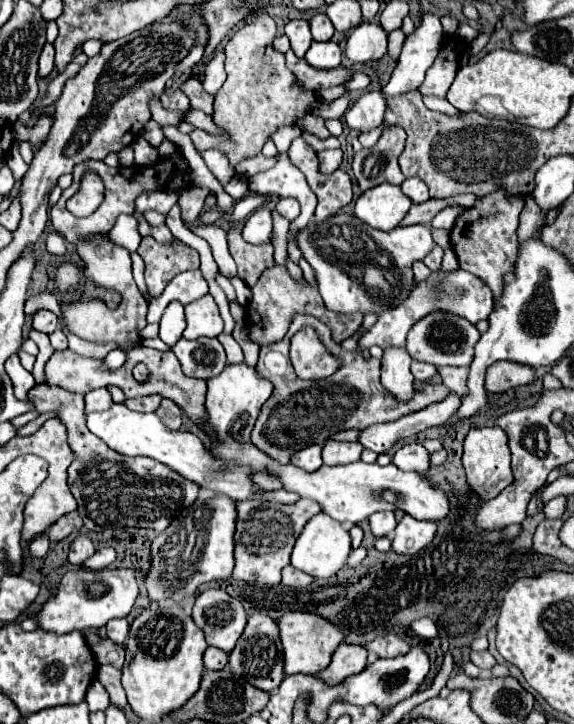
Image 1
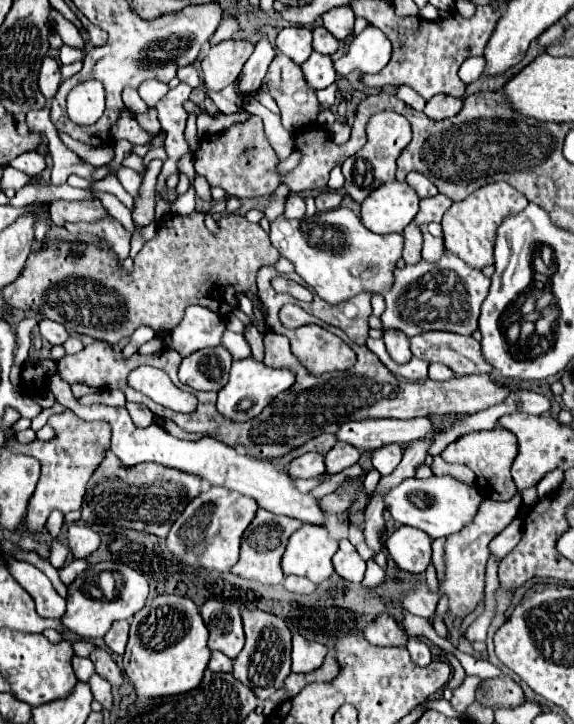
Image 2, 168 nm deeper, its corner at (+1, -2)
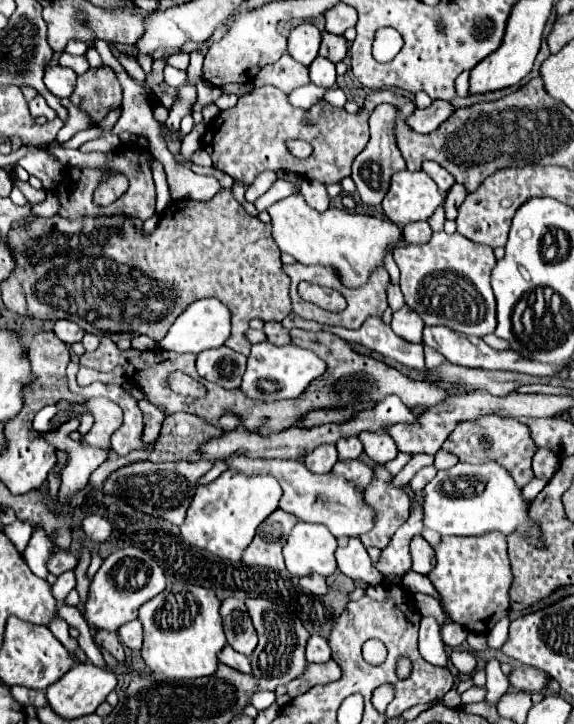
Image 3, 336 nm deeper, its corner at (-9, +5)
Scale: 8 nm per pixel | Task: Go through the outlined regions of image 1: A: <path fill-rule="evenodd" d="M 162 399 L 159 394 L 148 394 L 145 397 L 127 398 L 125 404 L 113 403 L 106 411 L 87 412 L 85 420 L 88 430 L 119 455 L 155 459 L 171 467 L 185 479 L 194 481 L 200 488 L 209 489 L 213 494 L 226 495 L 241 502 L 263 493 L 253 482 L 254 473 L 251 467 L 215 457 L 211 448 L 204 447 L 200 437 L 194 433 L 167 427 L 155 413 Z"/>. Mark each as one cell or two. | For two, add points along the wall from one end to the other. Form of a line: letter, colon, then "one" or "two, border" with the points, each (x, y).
A: two, border (125, 403), (130, 409), (138, 412), (154, 412)

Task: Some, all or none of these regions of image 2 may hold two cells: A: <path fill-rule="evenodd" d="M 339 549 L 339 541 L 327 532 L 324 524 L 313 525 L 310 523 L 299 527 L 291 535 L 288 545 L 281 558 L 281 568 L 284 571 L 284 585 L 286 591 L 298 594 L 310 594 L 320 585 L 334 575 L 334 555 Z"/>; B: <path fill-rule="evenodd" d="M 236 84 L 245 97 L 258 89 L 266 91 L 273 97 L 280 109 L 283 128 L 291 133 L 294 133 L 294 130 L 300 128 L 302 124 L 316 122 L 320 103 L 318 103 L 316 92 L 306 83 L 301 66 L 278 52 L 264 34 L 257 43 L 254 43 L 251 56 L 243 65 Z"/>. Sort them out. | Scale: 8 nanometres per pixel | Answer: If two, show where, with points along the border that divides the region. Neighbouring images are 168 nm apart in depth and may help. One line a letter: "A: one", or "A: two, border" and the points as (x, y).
A: two, border (285, 576), (287, 574), (305, 576), (315, 586)
B: two, border (277, 51), (268, 64), (260, 88)

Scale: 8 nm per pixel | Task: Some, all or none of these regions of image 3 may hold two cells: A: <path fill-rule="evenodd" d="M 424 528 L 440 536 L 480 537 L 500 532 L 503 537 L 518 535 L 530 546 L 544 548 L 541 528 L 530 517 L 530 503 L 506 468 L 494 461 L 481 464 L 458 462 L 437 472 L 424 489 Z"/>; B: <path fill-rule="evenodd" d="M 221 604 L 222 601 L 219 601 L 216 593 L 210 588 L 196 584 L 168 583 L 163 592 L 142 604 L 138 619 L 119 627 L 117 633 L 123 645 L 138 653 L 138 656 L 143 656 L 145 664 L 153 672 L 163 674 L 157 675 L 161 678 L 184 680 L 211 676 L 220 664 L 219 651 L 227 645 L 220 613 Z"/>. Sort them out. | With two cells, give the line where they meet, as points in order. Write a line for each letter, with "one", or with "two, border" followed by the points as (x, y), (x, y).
A: one
B: two, border (138, 619), (143, 631), (142, 644), (138, 652)

